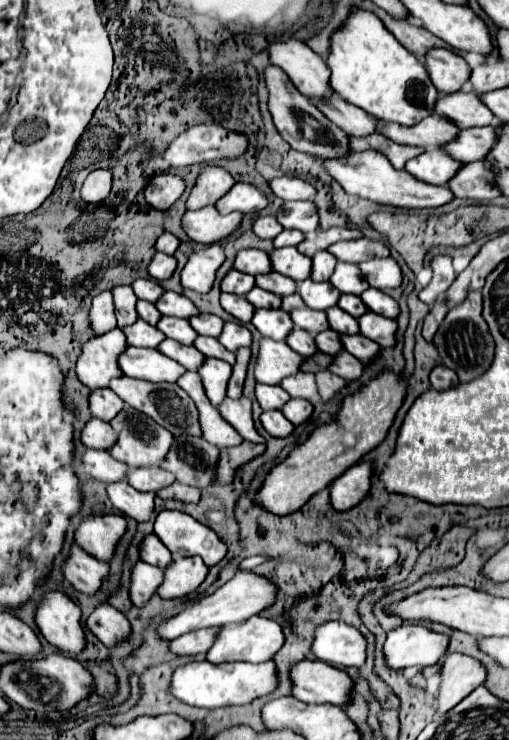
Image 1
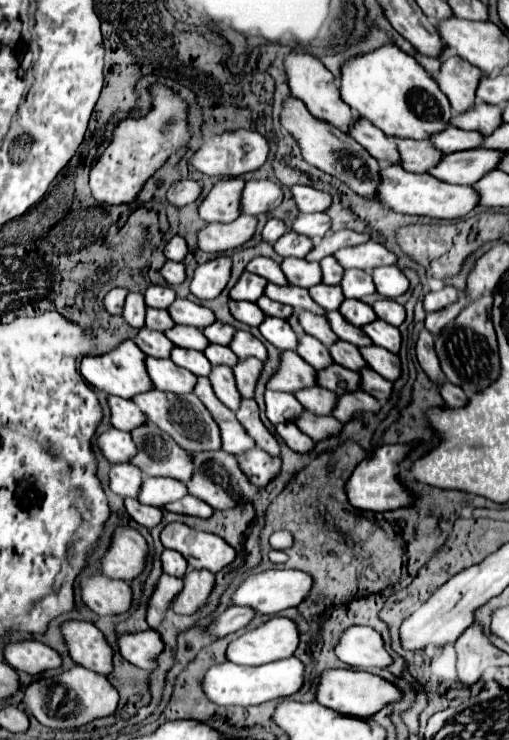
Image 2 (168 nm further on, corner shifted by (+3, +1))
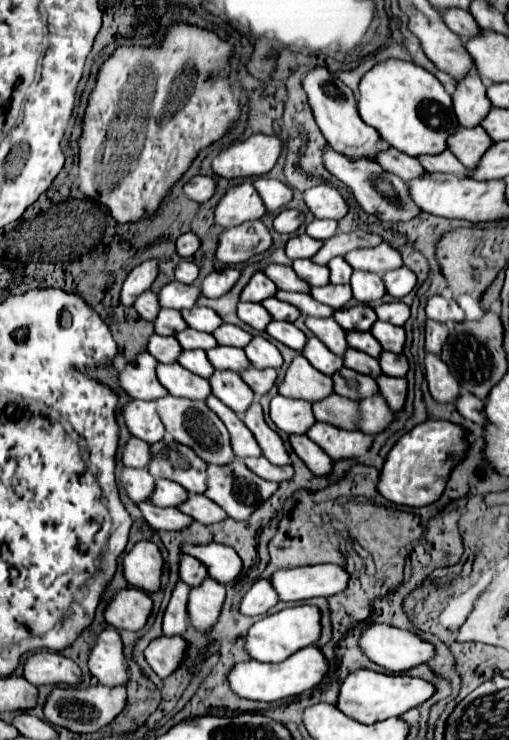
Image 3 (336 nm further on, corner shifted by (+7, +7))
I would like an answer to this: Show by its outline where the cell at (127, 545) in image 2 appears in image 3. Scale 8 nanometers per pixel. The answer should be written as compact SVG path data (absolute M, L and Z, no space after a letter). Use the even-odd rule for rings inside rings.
M150 540L136 542L134 548L122 556L124 578L128 584L146 592L156 592L160 588L162 564L164 560L160 556L160 550Z

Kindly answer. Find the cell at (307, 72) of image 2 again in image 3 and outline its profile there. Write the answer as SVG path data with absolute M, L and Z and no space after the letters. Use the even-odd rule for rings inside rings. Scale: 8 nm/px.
M324 66L308 68L308 72L302 78L302 88L308 96L308 104L314 112L318 128L322 130L326 142L334 150L338 150L350 158L360 158L360 156L374 158L376 152L386 148L386 142L382 142L380 134L374 128L370 128L366 122L360 120L358 110L356 110L354 92L340 80L332 80L332 72L328 68L324 68Z

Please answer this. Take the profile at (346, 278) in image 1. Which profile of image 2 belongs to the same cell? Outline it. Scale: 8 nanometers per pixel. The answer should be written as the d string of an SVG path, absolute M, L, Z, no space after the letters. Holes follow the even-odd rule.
M346 270L340 286L344 290L344 296L354 298L354 300L362 300L364 296L370 296L376 292L372 276L364 270Z

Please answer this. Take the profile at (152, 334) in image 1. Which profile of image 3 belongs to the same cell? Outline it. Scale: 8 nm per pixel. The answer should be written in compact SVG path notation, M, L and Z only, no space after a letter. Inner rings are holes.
M152 334L148 340L148 352L158 360L158 362L176 362L178 354L182 352L182 346L174 336L158 336Z

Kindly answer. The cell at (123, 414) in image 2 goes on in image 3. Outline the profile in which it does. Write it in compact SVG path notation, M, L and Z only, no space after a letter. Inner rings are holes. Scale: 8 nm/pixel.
M130 400L122 406L122 416L124 416L124 422L126 422L130 434L134 434L136 438L140 438L148 444L162 440L164 426L156 414L154 402Z

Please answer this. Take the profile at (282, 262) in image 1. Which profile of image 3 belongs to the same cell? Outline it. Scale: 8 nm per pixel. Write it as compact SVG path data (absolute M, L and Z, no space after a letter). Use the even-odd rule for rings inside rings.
M294 260L292 268L310 286L326 286L330 282L328 280L328 268L318 266L312 260Z

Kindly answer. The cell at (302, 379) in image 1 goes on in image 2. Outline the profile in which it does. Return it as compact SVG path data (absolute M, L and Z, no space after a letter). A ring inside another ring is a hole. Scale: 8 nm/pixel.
M314 386L310 390L300 390L296 394L298 402L302 402L302 406L312 412L312 414L318 414L318 416L330 416L336 402L338 402L338 394L326 390L326 388L320 388L320 386Z

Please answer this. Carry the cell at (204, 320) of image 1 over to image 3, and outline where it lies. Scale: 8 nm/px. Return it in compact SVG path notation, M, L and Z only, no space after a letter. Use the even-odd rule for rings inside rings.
M222 324L222 326L218 326L218 330L212 332L212 336L216 338L218 344L238 346L238 348L244 348L250 342L250 338L252 338L248 332L244 332L242 328L238 328L234 324Z

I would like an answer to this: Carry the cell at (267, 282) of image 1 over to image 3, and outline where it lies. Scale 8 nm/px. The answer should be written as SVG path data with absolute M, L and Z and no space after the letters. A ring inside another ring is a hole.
M278 290L274 294L278 300L284 300L288 304L294 304L302 314L306 316L320 316L320 318L326 318L326 316L332 316L334 308L330 306L324 306L324 304L318 304L310 294L306 292L282 292Z

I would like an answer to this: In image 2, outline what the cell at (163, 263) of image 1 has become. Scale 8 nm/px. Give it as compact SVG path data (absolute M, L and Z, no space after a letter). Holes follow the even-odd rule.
M166 262L162 268L162 276L168 280L168 284L182 284L186 280L186 266L182 262Z

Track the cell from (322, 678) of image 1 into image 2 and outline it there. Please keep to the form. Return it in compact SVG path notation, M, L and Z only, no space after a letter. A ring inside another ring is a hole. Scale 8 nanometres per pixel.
M328 670L328 672L322 674L318 690L316 690L316 700L322 706L336 710L338 714L362 718L362 720L372 718L384 706L398 702L400 698L402 698L402 690L398 686L384 680L382 676L368 674L368 672L362 672L362 670Z

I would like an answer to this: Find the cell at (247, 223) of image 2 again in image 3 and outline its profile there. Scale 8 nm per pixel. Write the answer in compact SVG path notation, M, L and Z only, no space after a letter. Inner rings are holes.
M248 220L246 224L238 224L234 228L222 230L218 236L216 258L224 264L240 264L268 250L272 244L272 236L268 228L260 220Z

